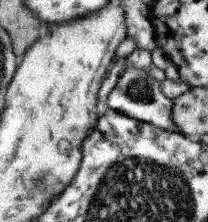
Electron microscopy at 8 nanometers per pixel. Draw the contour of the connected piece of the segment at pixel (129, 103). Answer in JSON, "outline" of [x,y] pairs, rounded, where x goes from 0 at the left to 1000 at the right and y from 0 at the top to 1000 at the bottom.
{"outline":[[[721,302],[707,306],[635,306],[601,315],[553,378],[553,392],[519,428],[519,468],[538,495],[582,505],[611,527],[721,554],[745,572],[813,590],[861,590],[827,541],[832,455],[784,428],[769,396],[769,365],[745,360],[716,333]]]}

